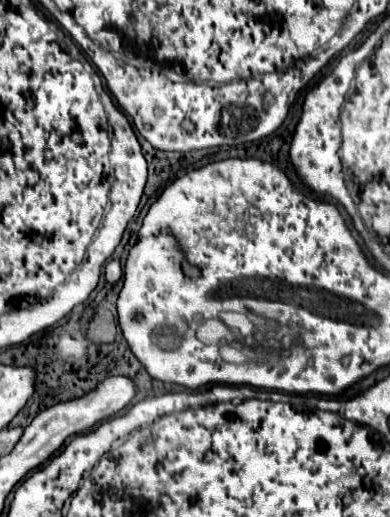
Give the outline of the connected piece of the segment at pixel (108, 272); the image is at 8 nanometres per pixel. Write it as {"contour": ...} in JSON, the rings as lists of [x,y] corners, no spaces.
{"contour":[[[111,260],[107,266],[105,266],[105,280],[109,284],[117,282],[121,278],[121,264],[117,260]]]}

